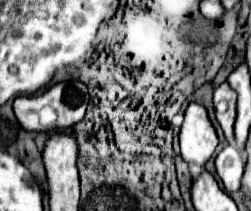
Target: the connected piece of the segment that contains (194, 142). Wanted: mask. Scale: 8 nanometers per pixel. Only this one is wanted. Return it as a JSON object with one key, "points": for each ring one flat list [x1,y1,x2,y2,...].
{"points":[[190,102,180,130,180,152,186,162,204,166,218,146,216,130,202,104]]}

